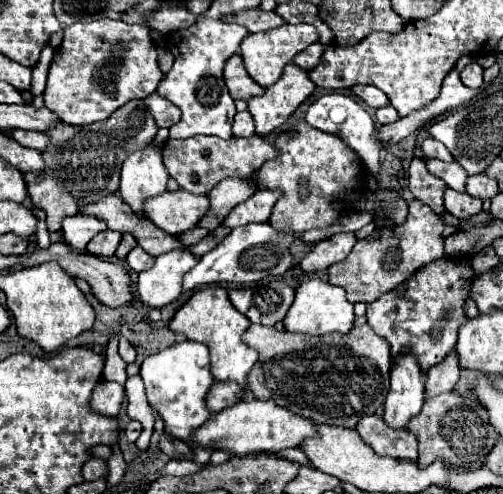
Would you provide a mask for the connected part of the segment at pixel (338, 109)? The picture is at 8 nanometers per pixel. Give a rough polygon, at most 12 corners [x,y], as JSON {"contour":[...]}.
{"contour":[[327,94],[305,120],[339,136],[379,178],[375,122],[355,98]]}

